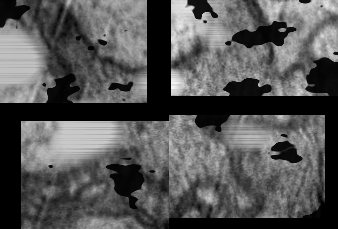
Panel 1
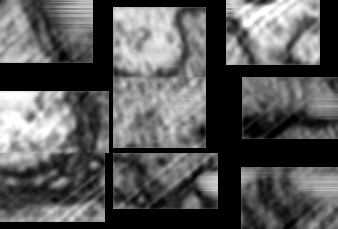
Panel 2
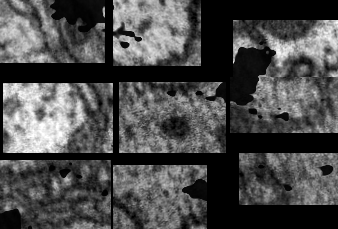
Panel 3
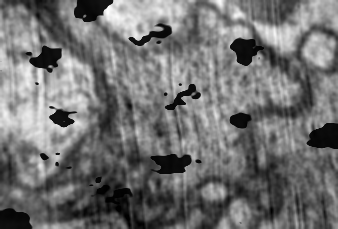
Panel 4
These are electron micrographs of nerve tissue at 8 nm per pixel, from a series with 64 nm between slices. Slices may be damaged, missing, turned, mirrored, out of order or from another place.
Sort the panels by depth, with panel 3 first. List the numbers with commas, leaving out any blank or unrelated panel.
3, 1, 2, 4

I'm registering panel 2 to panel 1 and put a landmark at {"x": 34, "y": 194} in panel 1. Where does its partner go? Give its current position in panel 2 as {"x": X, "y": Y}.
{"x": 2, "y": 185}

